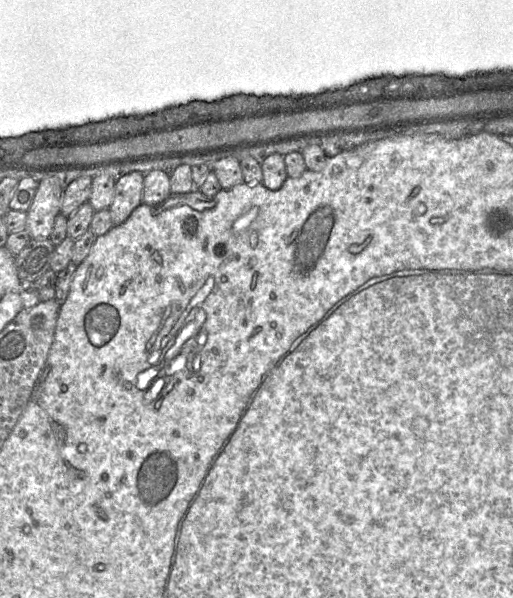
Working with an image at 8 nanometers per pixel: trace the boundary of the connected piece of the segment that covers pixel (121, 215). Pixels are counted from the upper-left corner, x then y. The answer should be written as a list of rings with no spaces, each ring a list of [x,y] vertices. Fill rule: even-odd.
[[[139,172],[124,175],[115,182],[114,195],[109,207],[114,226],[124,223],[142,202],[143,176]]]

